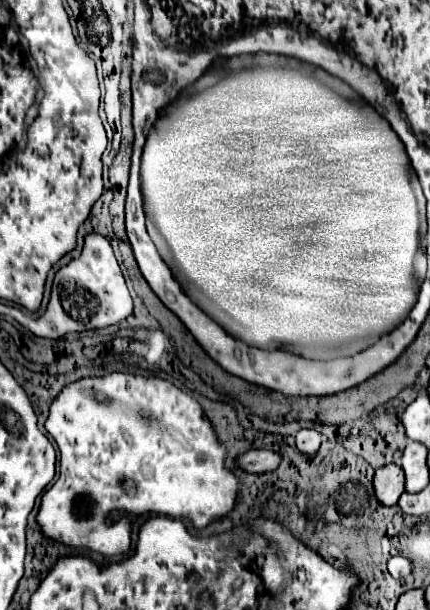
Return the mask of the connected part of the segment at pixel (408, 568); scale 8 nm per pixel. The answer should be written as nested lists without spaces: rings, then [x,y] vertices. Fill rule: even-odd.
[[[397,555],[397,557],[391,557],[391,559],[389,559],[387,567],[389,567],[389,573],[391,573],[395,579],[399,579],[399,577],[411,575],[411,571],[413,571],[413,561],[407,559],[407,557],[403,557],[403,555]]]

